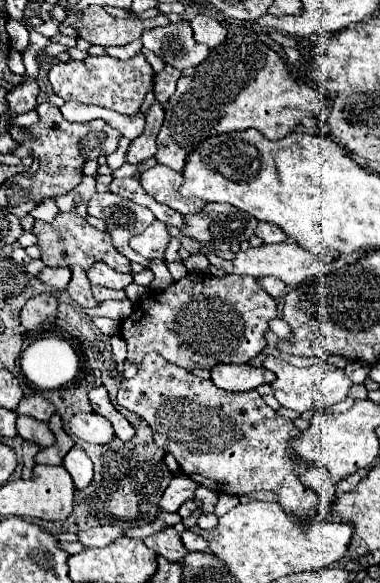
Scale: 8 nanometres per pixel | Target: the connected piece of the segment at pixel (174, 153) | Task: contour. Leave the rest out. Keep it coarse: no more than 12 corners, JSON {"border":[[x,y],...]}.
{"border":[[227,19],[163,105],[159,163],[207,137],[277,141],[323,115],[317,89]]}

